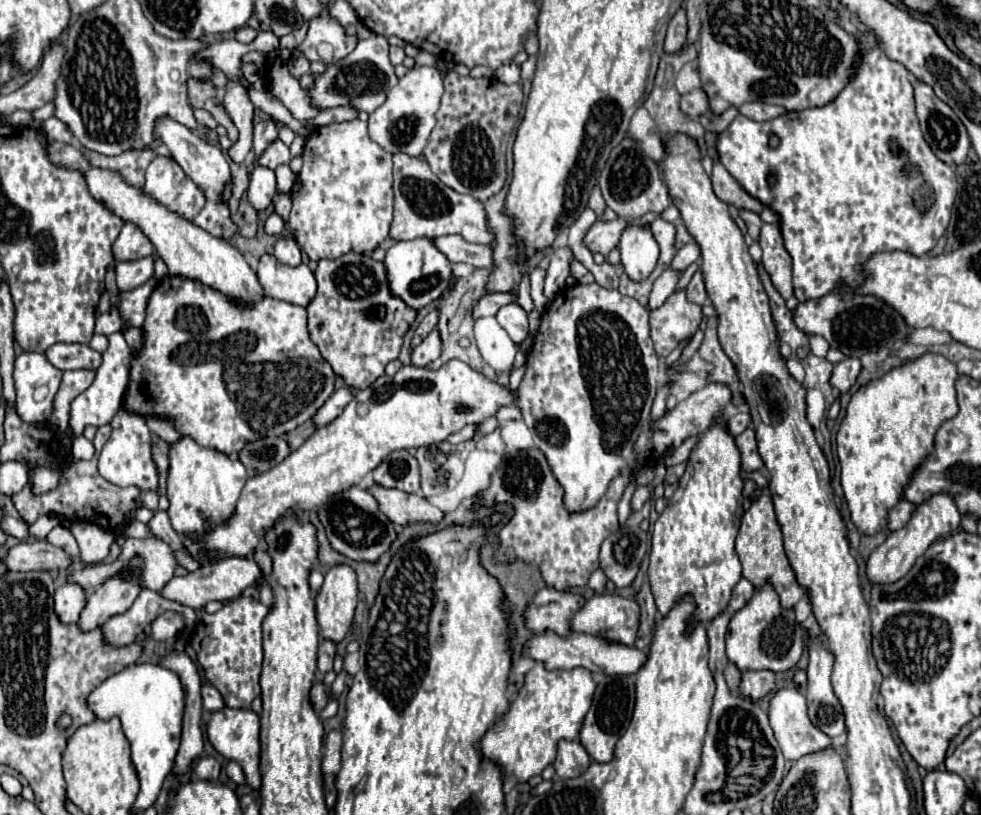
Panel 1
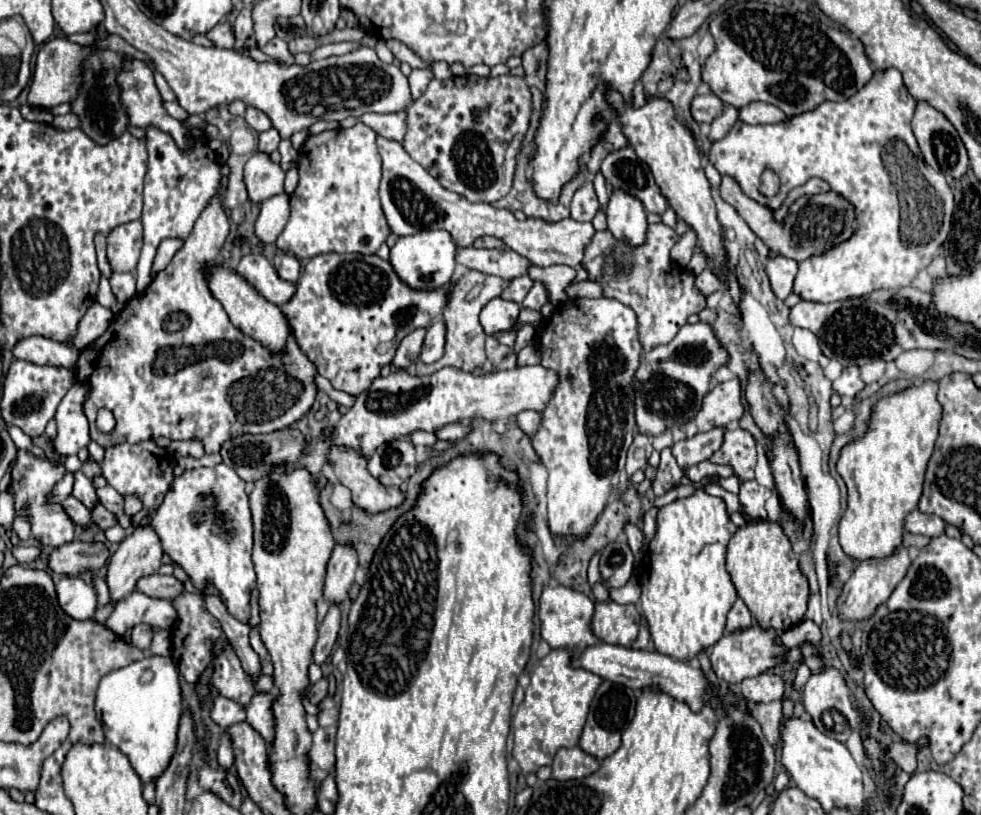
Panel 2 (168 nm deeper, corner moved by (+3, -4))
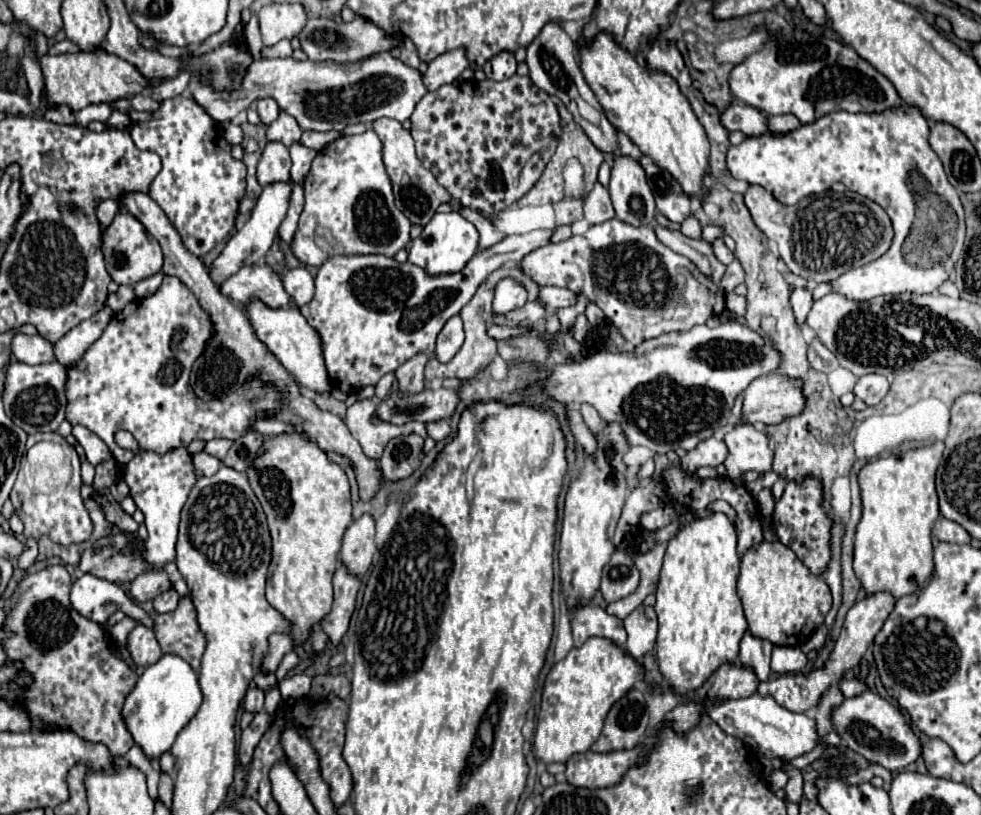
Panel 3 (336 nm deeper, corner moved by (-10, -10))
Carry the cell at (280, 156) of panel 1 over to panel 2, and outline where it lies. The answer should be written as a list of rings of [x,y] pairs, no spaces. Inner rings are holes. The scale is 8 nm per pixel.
[[[270,128],[266,132],[260,134],[260,144],[258,144],[258,150],[260,152],[274,152],[278,150],[278,144],[280,144],[280,136],[278,136],[278,130],[276,128]]]

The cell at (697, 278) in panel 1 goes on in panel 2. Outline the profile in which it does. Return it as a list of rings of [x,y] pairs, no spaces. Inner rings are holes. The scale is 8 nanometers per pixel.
[[[706,268],[696,276],[696,288],[704,296],[708,296],[708,294],[716,292],[718,288],[722,288],[722,280],[716,276],[716,272],[712,272],[712,268]]]

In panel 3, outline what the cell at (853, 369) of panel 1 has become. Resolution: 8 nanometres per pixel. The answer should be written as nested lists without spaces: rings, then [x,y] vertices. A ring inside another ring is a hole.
[[[867,374],[867,376],[857,380],[853,392],[867,406],[875,406],[875,404],[879,404],[883,400],[887,390],[889,390],[889,382],[887,382],[885,376],[881,376],[881,374]]]

